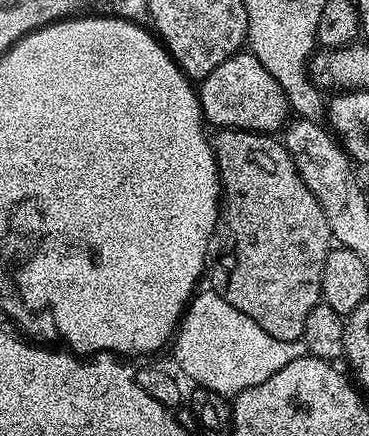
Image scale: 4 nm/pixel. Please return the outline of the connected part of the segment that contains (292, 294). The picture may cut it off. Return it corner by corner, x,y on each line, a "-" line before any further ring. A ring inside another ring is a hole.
224,128
214,133
211,148
219,163
219,183
225,224
231,227
231,240
235,243
235,265
227,276
227,301
241,314
249,314
265,334
282,340
301,340
305,330
305,318
309,310
321,302
323,267
332,250
333,237
325,210
315,195
305,186
293,158
287,148
274,135
265,132
246,132
240,128

